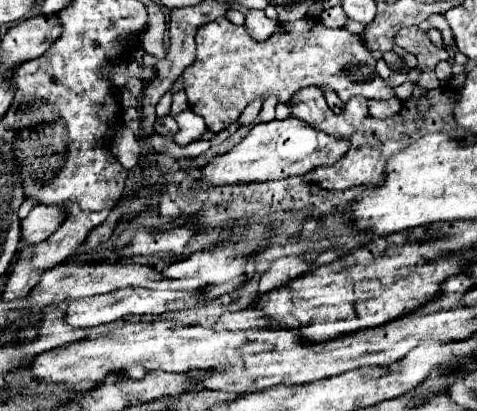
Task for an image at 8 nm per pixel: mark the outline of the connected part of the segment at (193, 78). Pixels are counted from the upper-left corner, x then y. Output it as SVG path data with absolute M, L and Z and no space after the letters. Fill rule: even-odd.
M225 16L203 24L195 36L197 58L183 72L189 108L203 116L209 130L223 130L237 122L239 114L257 98L277 96L287 102L305 86L333 88L343 102L351 96L387 100L393 90L375 72L373 54L361 44L361 36L345 28L327 28L319 18L301 18L279 24L277 32L263 42L249 36L245 26L231 24Z

